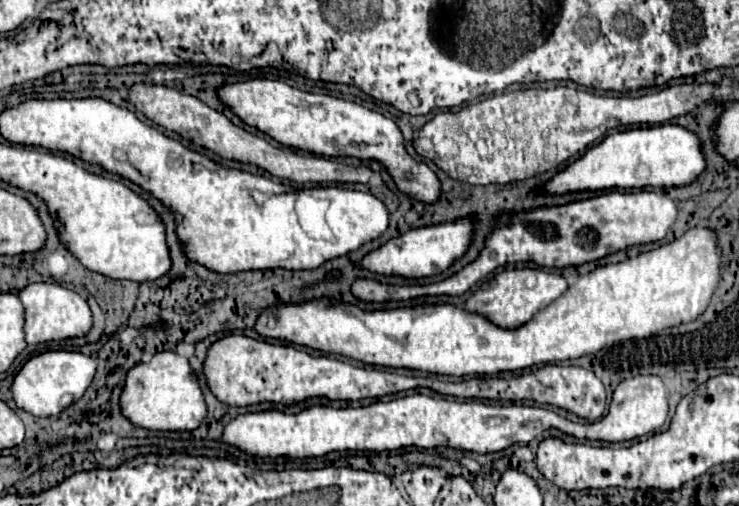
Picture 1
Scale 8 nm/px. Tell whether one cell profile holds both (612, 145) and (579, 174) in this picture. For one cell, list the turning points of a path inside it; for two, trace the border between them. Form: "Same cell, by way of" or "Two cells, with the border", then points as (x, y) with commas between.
Same cell, by way of (592, 157)

